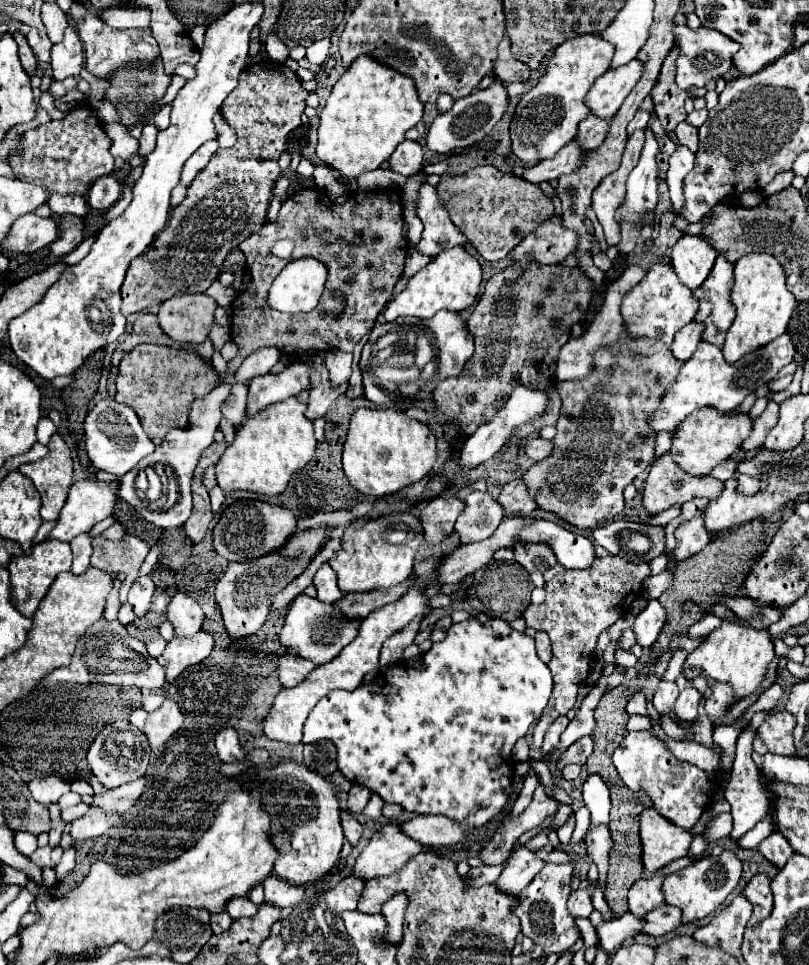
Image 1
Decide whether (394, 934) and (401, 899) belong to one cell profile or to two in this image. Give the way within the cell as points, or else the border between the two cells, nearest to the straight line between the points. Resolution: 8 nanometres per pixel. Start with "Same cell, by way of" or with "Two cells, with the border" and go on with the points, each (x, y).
Same cell, by way of (395, 917)

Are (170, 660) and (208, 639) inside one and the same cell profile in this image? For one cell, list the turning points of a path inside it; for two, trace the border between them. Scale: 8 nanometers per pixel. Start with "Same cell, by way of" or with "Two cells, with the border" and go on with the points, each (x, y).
Same cell, by way of (187, 649)

